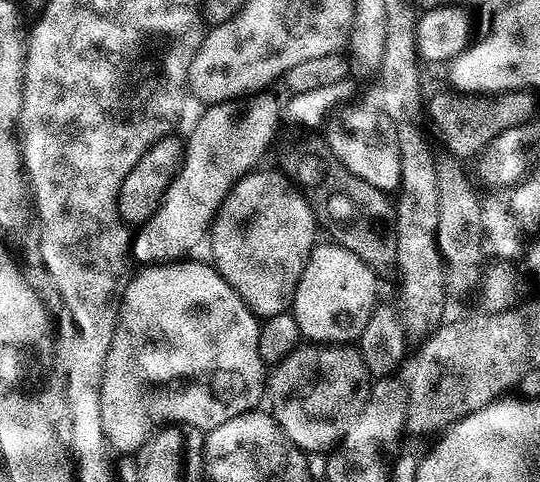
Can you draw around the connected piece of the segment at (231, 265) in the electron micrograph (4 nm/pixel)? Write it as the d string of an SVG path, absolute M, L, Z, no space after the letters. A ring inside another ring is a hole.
M260 170L249 171L244 177L242 177L230 189L226 197L223 198L222 204L218 207L216 216L213 217L213 223L207 233L207 248L209 244L209 252L211 257L211 263L214 268L217 269L217 273L225 279L227 286L234 291L238 299L242 304L248 308L249 312L257 318L268 318L270 316L277 316L280 312L289 312L293 303L293 295L295 290L299 286L299 278L303 274L303 266L307 262L309 257L309 251L315 247L315 239L313 235L318 235L319 229L317 227L317 221L313 219L313 212L310 211L308 204L302 199L300 192L294 190L288 183L283 182L280 175L272 176L269 172L259 172Z

